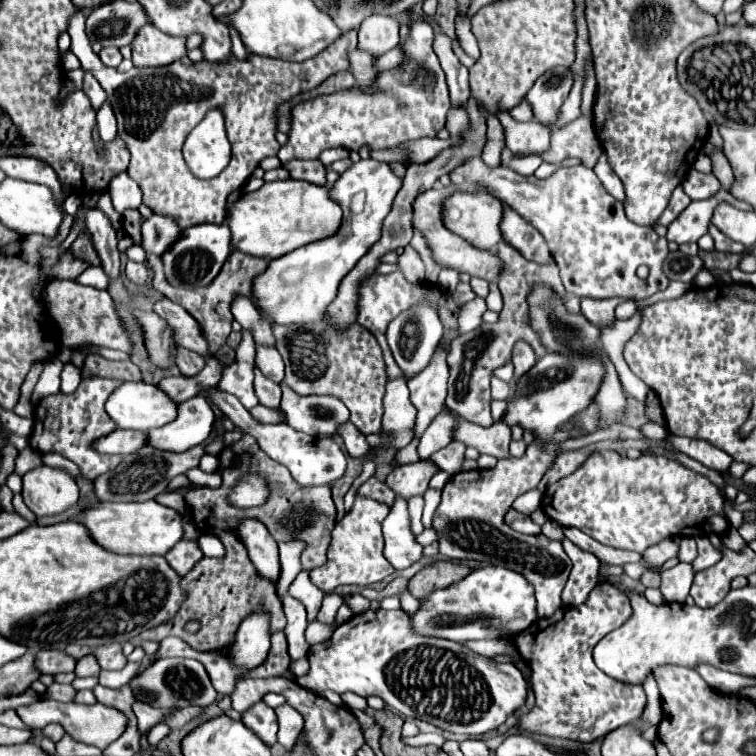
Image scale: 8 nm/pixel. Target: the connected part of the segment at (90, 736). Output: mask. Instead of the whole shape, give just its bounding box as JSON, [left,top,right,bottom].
[16,699,127,749]

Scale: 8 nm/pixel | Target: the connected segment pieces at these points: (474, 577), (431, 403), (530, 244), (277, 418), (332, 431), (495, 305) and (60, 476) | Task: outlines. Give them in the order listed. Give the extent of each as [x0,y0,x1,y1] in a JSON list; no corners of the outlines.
[[411,565,537,643],[407,349,447,437],[501,205,553,261],[250,404,284,424],[281,387,349,435],[485,283,503,313],[23,467,79,515]]

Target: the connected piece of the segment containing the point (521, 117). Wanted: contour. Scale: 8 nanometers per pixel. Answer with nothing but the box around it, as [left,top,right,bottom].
[511,101,531,121]

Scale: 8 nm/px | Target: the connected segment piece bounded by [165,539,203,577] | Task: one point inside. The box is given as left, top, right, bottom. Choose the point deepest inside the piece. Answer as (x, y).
(185, 555)

